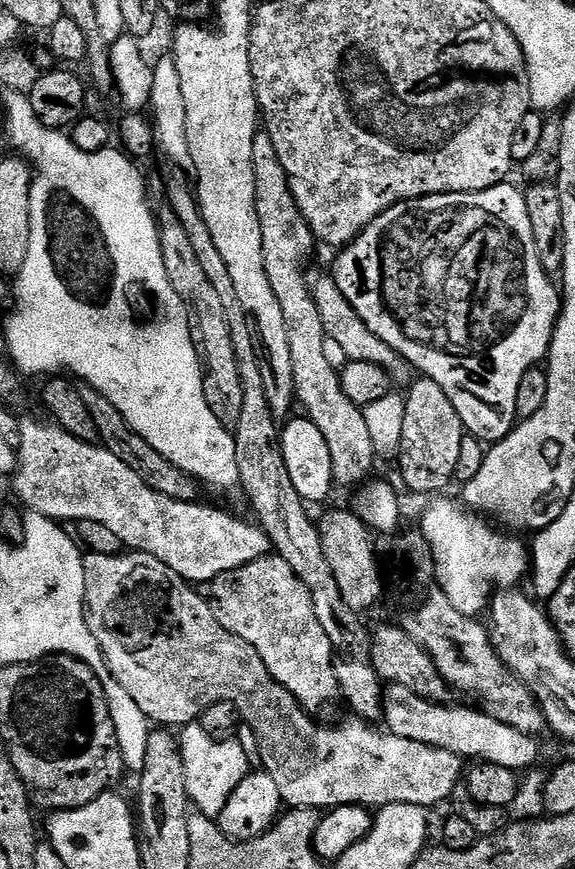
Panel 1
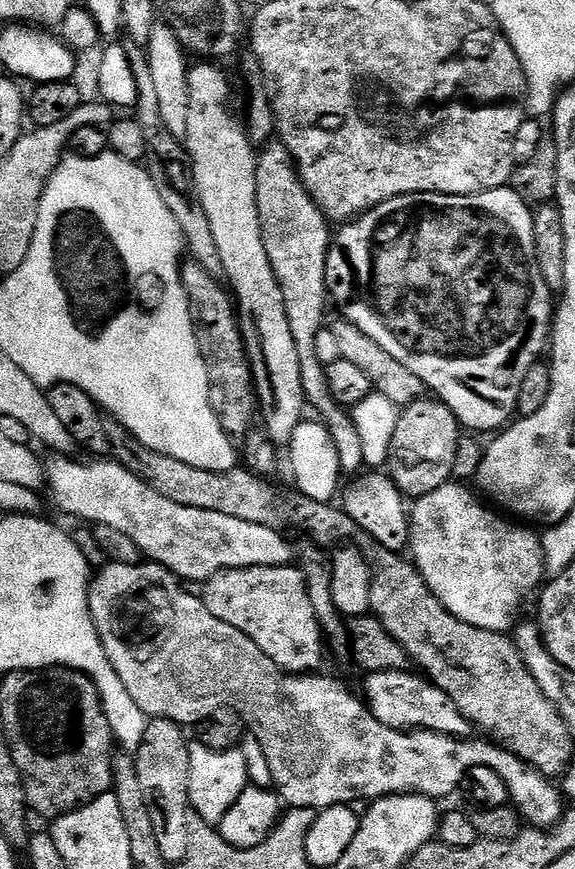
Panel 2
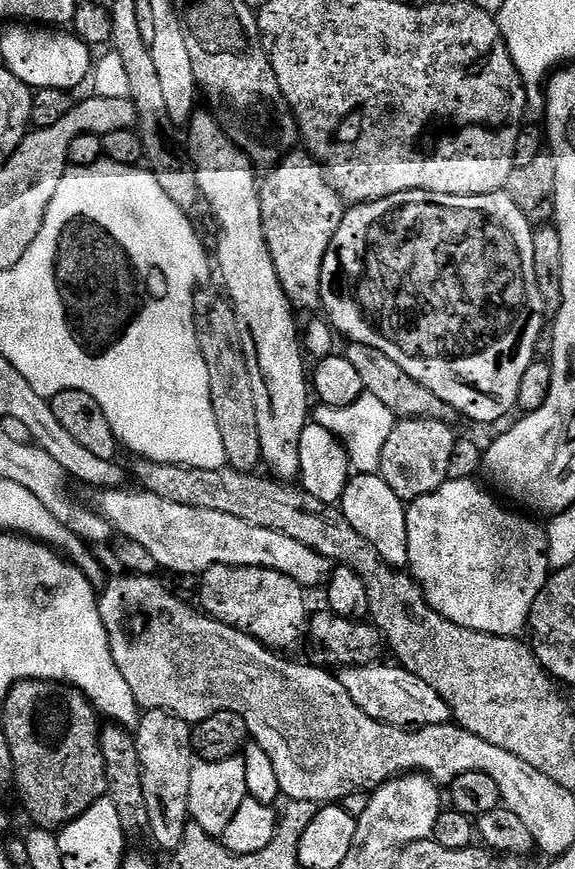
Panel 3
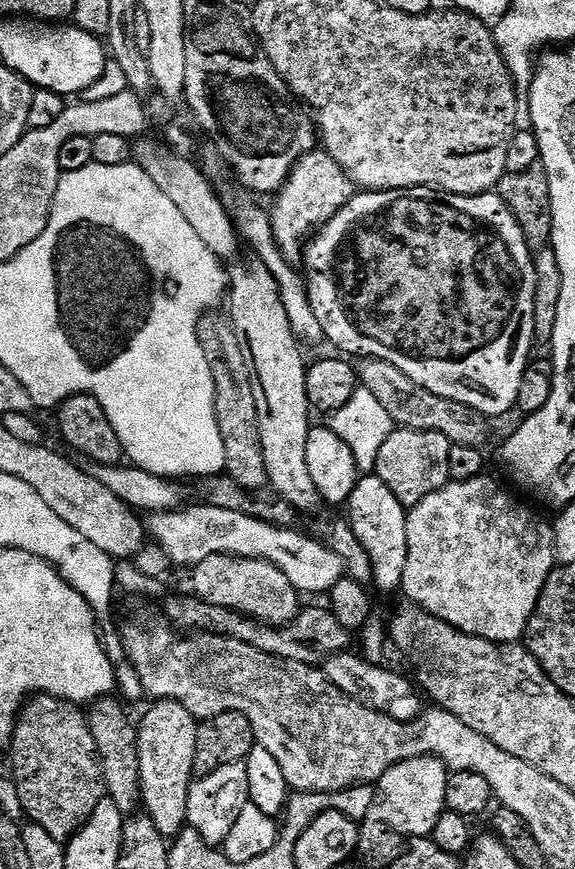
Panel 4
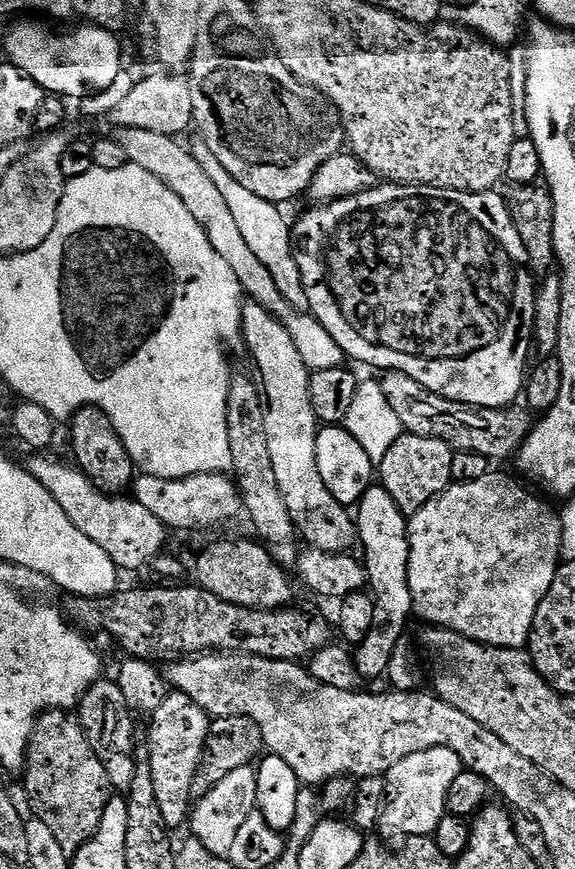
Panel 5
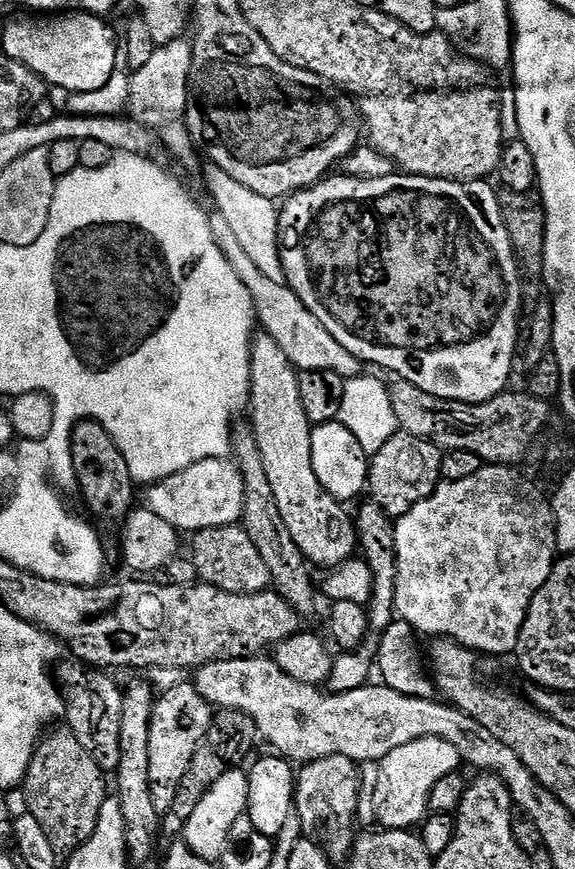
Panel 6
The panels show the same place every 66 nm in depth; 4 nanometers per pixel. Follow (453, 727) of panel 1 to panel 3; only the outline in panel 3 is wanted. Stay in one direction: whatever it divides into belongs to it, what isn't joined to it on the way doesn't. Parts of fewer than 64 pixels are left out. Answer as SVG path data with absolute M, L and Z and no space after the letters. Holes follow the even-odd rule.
M377 662L370 666L348 667L339 671L340 684L354 704L370 718L398 729L413 731L426 725L442 725L451 721L451 712L436 690L431 689L422 678L410 674L398 664Z

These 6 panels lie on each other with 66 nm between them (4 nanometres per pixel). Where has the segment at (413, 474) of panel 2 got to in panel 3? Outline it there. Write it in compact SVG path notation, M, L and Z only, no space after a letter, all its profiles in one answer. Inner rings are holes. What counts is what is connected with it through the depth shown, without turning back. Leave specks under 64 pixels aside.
M403 418L397 419L396 425L390 430L390 438L386 438L386 446L382 448L382 462L380 463L379 475L385 480L386 485L394 490L394 494L403 502L411 502L422 498L426 494L430 494L434 490L441 488L448 481L448 471L450 470L450 454L454 451L454 442L458 439L457 433L454 431L453 425L444 424L441 420L406 420Z

